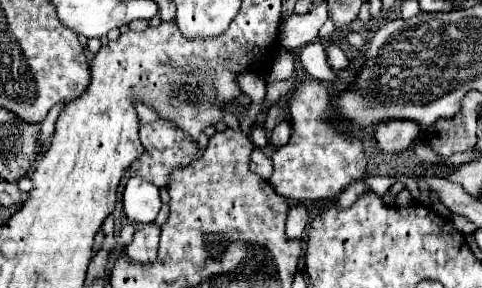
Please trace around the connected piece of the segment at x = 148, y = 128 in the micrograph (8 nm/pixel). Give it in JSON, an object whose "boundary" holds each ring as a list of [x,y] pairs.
{"boundary":[[[136,103],[136,111],[142,121],[140,123],[140,139],[142,139],[142,145],[146,147],[146,155],[140,157],[140,161],[134,161],[134,165],[130,167],[130,173],[138,175],[146,181],[152,181],[156,187],[164,187],[172,169],[176,169],[180,165],[188,165],[192,159],[200,157],[198,145],[174,123],[160,119],[154,109],[144,107],[144,103]]]}

